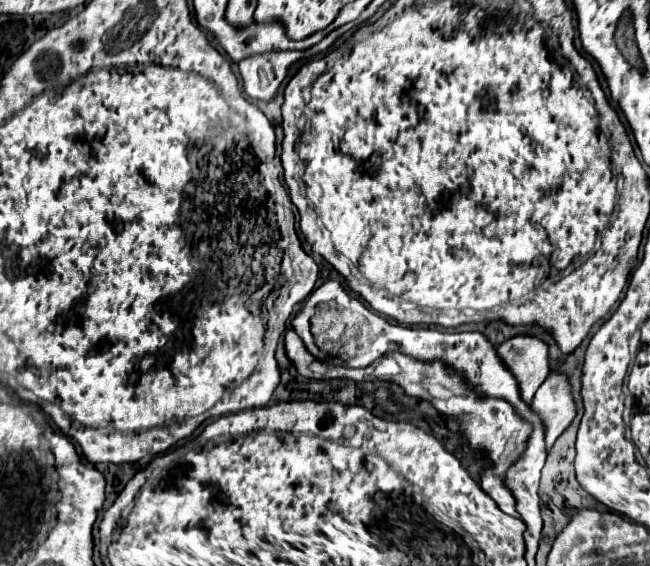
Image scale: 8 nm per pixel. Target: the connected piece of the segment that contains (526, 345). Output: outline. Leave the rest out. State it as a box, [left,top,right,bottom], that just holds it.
[499,335,549,403]

